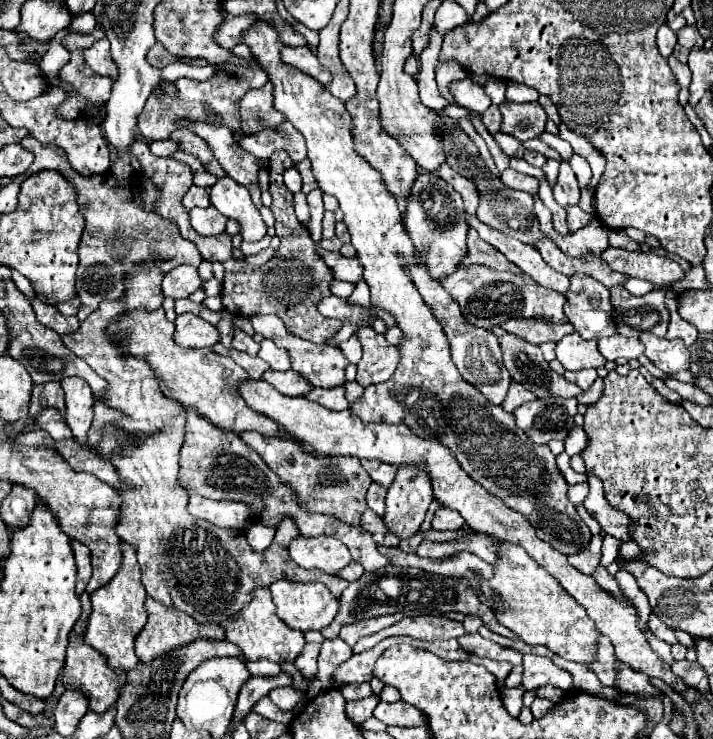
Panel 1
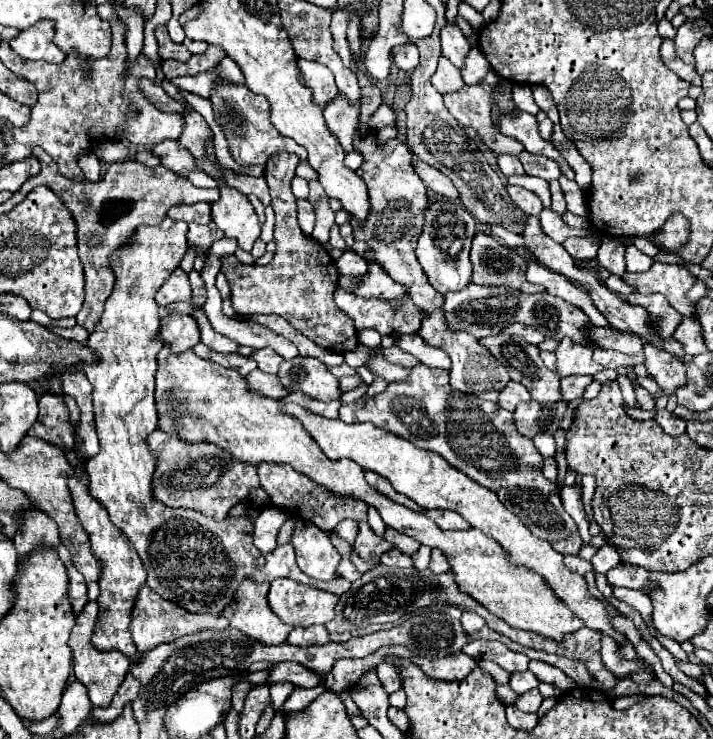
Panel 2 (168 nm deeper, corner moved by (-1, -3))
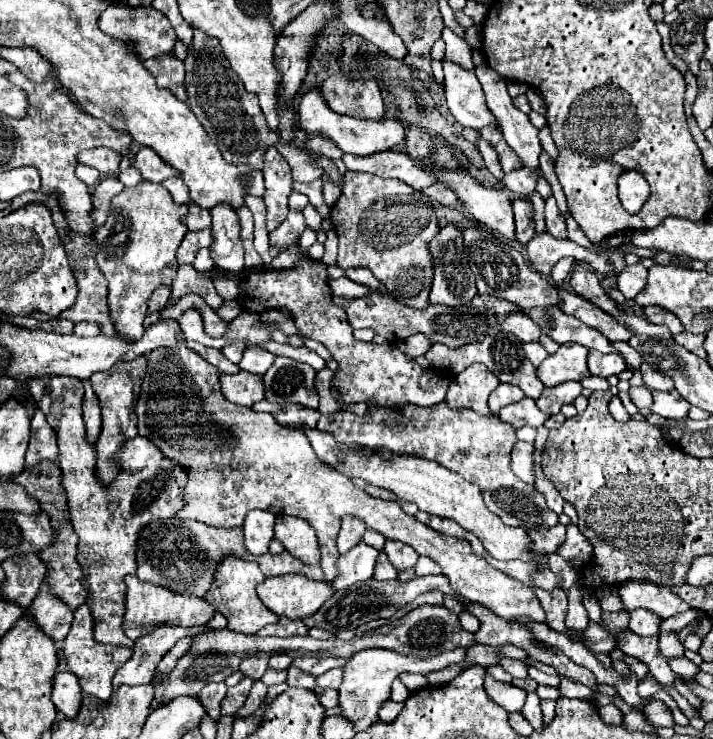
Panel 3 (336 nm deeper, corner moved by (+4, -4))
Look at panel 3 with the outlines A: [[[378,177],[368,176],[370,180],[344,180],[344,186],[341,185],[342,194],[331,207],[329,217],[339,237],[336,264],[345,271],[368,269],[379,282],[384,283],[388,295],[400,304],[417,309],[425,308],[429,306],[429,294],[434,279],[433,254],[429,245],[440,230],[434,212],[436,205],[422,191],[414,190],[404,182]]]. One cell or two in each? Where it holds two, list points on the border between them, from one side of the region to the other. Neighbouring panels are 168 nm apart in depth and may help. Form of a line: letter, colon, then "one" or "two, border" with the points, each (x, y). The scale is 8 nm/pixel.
A: one

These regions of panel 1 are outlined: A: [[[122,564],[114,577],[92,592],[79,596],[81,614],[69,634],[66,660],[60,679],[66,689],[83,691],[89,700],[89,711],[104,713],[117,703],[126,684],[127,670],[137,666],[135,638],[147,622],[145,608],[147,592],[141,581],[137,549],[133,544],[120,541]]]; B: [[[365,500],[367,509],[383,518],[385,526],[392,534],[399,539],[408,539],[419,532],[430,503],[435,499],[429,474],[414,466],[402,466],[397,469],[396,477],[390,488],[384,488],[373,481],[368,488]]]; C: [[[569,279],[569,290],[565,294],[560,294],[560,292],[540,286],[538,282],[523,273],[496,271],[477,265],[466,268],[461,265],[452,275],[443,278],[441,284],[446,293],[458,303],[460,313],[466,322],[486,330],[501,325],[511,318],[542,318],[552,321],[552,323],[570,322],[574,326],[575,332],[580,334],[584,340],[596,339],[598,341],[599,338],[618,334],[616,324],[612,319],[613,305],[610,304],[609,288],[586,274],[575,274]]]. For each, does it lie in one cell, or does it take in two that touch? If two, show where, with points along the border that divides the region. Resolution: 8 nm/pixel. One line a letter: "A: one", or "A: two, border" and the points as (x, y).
A: two, border (90, 595), (91, 611), (83, 639), (99, 651), (111, 667), (123, 668), (126, 671)
B: two, border (387, 488), (384, 503), (383, 517)
C: two, border (565, 294), (566, 300), (562, 310), (567, 320)

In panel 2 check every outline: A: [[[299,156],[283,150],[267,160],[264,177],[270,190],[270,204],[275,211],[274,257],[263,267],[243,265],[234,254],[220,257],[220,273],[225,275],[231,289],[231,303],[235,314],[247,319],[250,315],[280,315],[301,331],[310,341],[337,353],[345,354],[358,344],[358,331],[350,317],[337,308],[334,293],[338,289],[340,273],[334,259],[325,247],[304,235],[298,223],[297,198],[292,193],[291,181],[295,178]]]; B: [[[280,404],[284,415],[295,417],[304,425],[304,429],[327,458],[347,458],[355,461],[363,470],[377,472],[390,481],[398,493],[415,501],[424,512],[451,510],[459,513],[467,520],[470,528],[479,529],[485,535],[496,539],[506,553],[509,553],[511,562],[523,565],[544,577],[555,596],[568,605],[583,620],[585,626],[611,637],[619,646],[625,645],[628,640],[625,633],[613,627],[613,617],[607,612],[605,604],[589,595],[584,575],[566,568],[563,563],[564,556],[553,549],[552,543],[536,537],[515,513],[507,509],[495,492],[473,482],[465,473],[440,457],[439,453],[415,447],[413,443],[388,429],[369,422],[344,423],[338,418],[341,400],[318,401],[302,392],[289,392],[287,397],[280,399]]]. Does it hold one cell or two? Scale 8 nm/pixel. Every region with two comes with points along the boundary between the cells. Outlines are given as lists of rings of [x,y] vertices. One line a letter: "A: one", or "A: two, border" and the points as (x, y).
A: one
B: two, border (282, 404), (292, 401), (321, 416), (338, 418)

